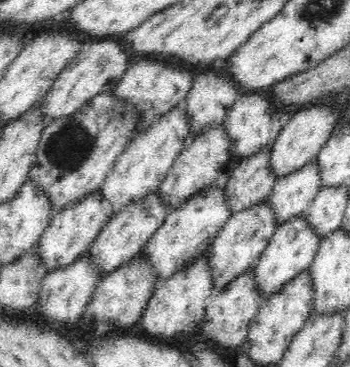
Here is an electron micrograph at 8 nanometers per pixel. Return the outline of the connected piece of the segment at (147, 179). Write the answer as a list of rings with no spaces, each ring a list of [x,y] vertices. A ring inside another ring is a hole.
[[[179,104],[129,141],[101,188],[103,200],[111,206],[112,214],[124,211],[133,201],[142,200],[160,189],[173,168],[174,161],[189,141],[190,127],[186,106]]]

